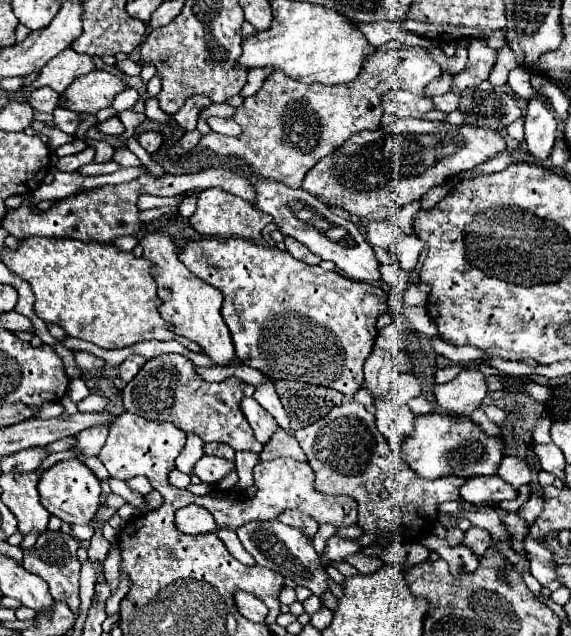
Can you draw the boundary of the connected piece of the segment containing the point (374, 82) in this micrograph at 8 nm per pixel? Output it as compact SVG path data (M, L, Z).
M403 47L393 51L375 51L367 61L363 61L363 69L351 85L307 85L307 83L293 83L293 79L285 77L279 71L273 71L263 87L247 97L241 107L235 109L233 121L241 125L243 133L239 137L225 137L219 133L207 133L201 137L197 151L215 151L219 155L235 155L245 159L253 171L261 177L277 179L289 187L301 187L305 173L325 155L331 155L337 147L341 147L353 133L357 131L375 131L383 117L381 95L391 89L407 89L411 93L425 95L425 87L429 81L441 75L441 67L427 55L423 47Z

